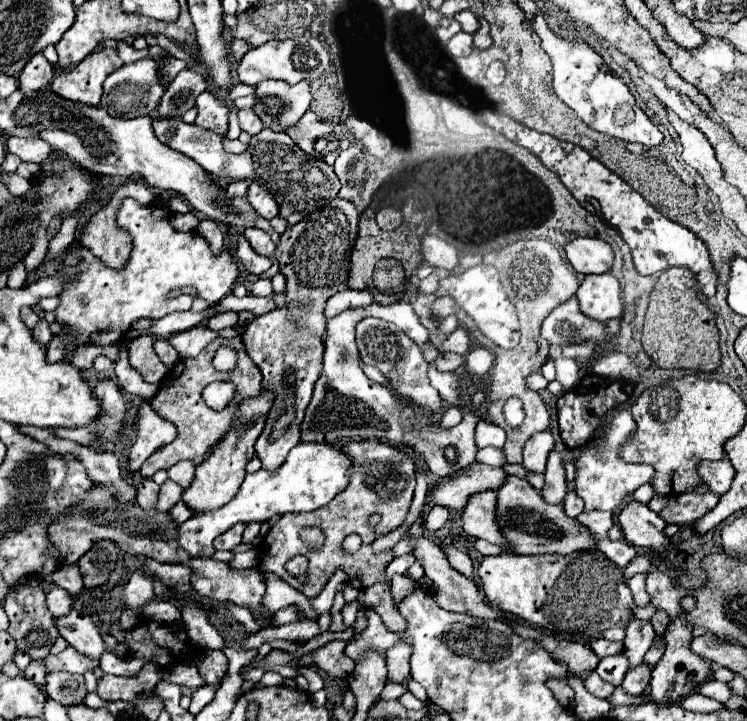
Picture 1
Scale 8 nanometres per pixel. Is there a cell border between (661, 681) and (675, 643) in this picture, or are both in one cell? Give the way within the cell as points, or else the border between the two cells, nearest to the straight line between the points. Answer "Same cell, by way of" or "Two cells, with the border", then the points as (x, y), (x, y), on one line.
Same cell, by way of (671, 662)

